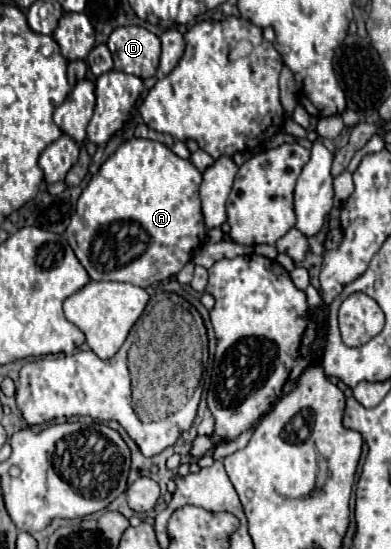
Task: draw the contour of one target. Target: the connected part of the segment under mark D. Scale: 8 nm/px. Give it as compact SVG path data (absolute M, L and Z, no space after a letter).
M125 26L117 28L107 42L113 60L115 70L139 76L139 78L151 78L157 74L159 64L159 38L141 28L141 26Z

